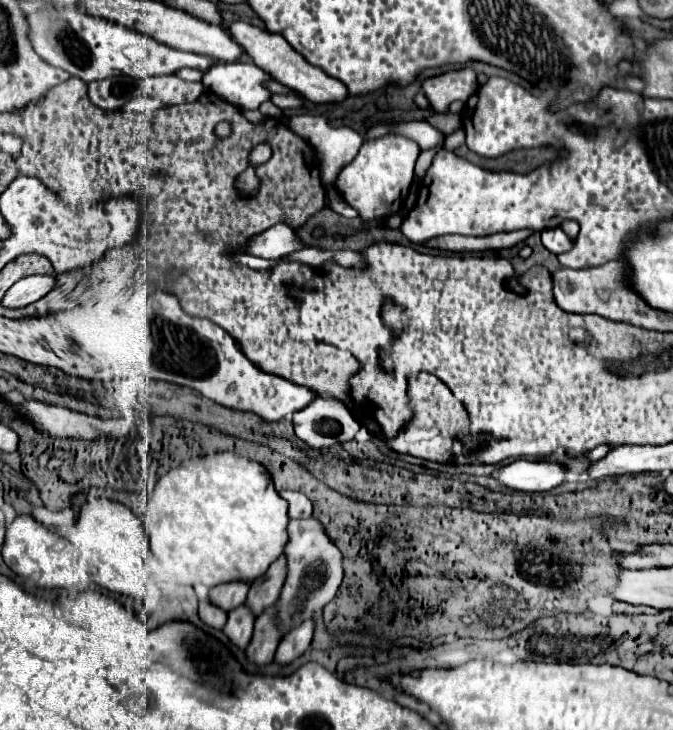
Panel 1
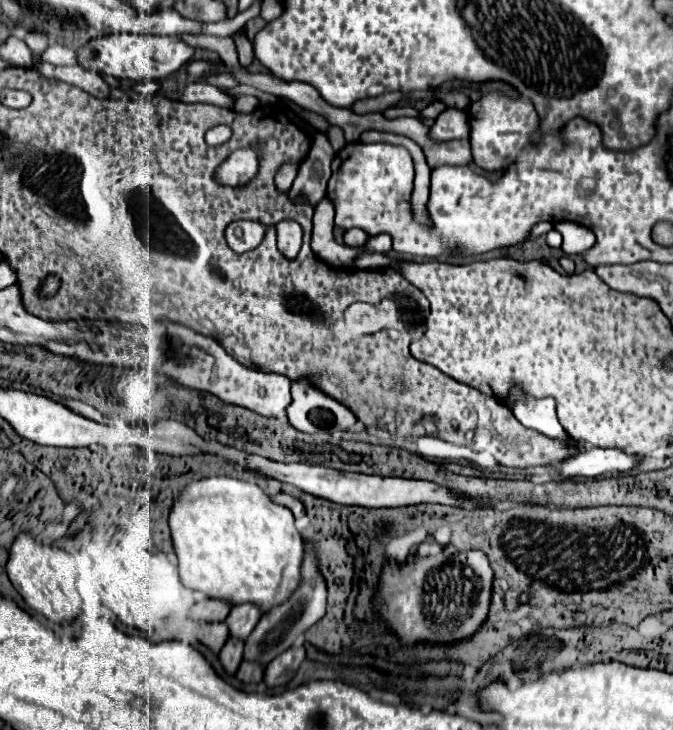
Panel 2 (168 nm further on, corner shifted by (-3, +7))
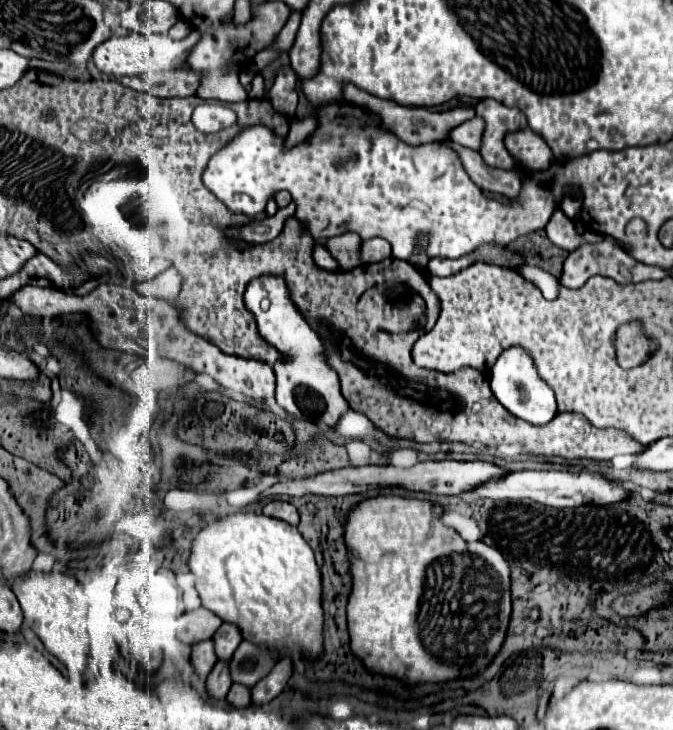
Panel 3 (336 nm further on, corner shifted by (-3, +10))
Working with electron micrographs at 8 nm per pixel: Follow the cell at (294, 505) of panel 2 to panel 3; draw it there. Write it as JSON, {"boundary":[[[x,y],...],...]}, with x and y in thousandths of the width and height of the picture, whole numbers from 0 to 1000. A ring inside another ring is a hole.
{"boundary":[[[404,685],[389,696],[389,704],[398,704],[401,710],[413,710],[428,715],[431,721],[443,721],[443,701],[434,690],[419,688],[419,685]]]}

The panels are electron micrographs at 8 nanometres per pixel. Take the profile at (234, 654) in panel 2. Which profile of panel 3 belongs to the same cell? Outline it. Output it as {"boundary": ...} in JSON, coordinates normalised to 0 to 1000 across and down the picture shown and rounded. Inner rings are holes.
{"boundary":[[[321,907],[321,912],[315,915],[315,921],[306,932],[306,945],[309,945],[312,956],[333,959],[342,940],[345,940],[345,932],[339,929],[339,907]]]}

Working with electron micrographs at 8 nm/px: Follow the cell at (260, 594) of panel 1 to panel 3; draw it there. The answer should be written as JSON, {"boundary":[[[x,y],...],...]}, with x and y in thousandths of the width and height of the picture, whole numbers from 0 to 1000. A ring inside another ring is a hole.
{"boundary":[[[330,855],[315,871],[315,877],[318,877],[318,890],[321,890],[324,904],[336,904],[348,896],[354,882],[360,879],[360,871],[348,855]]]}

